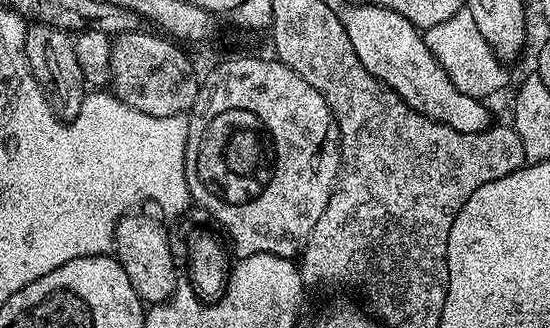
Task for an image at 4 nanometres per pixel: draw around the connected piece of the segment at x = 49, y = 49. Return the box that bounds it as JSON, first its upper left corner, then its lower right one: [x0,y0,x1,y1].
[24,22,86,121]

